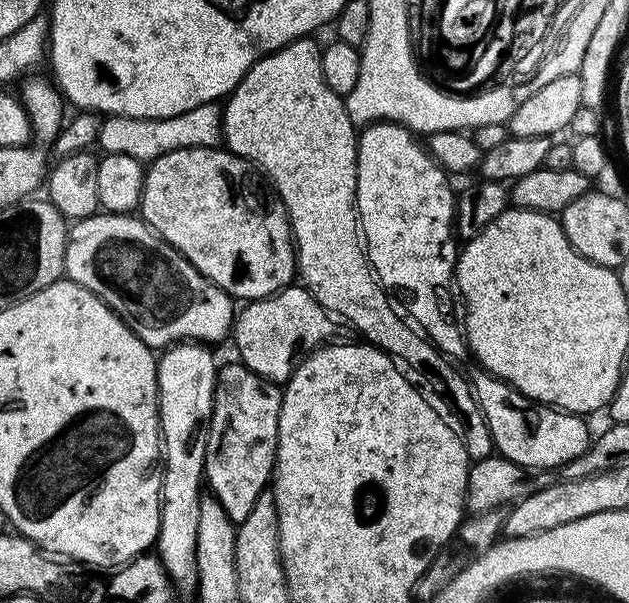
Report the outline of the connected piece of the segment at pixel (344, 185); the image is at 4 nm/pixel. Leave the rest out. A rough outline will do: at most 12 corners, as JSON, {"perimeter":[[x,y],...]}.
{"perimeter":[[309,36],[225,98],[225,148],[268,178],[296,277],[428,376],[471,462],[467,379],[394,313],[366,260],[358,138]]}

